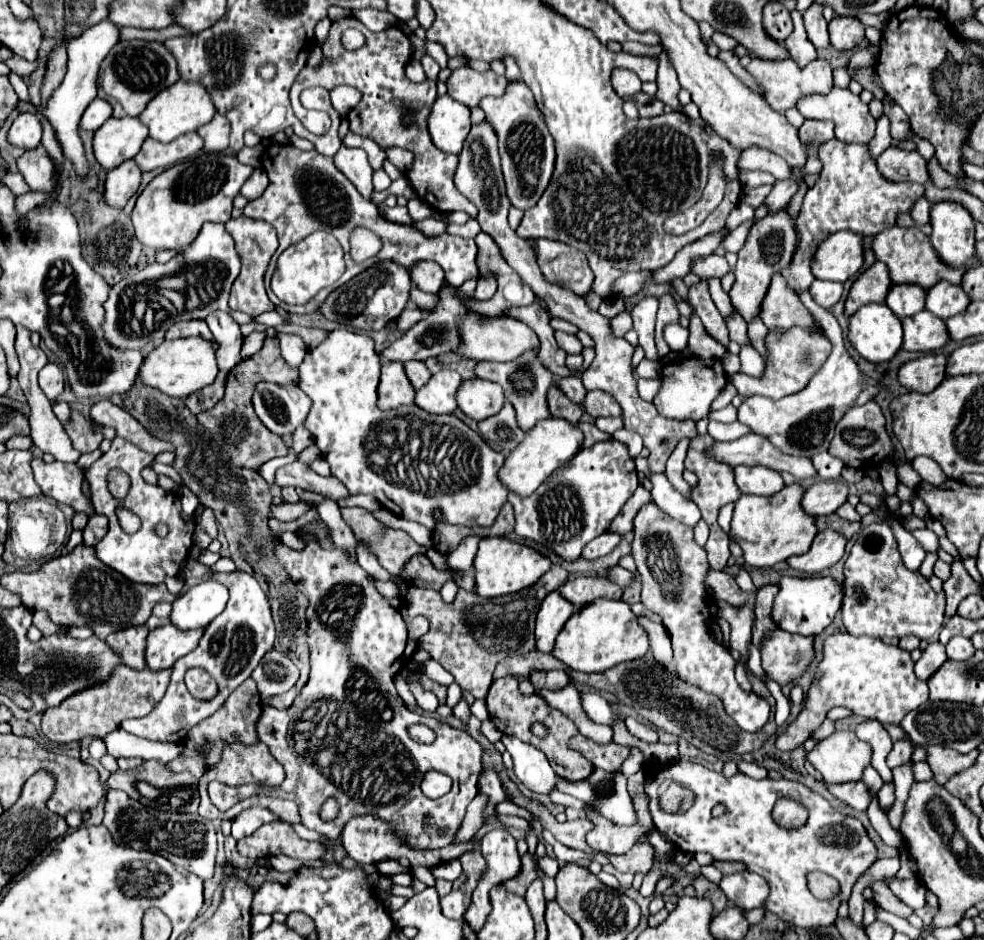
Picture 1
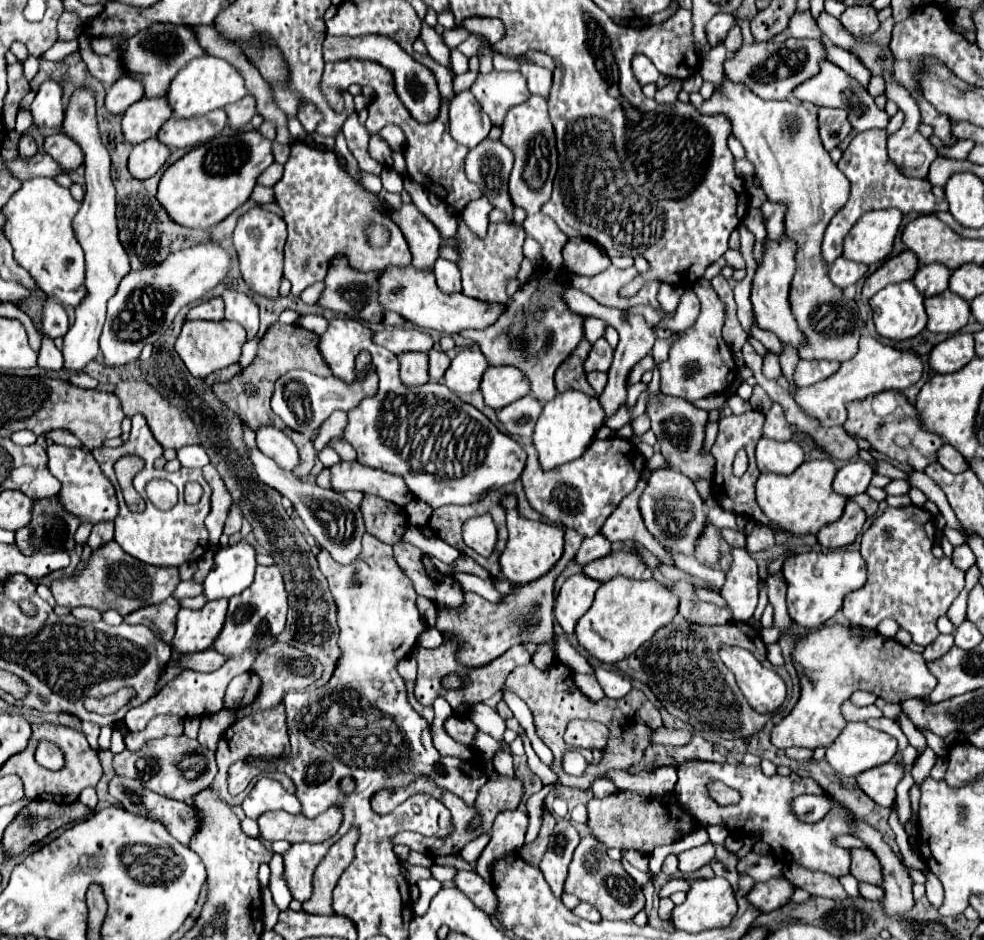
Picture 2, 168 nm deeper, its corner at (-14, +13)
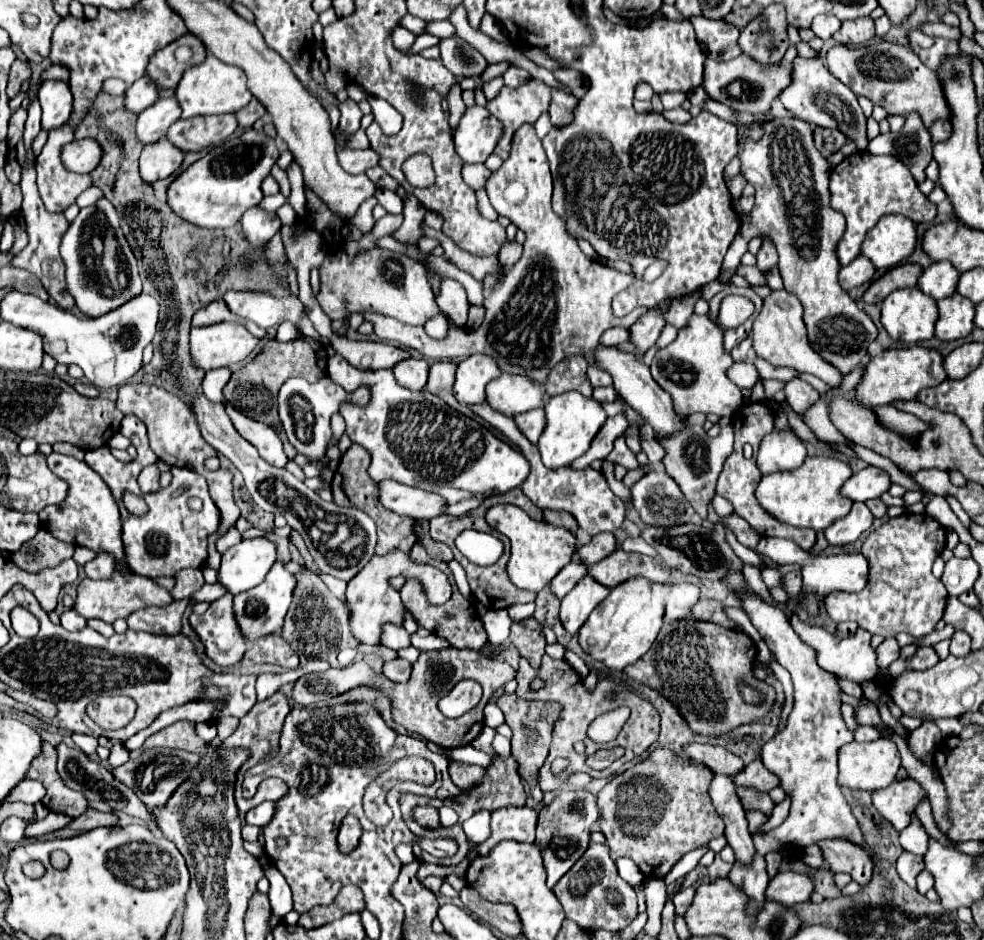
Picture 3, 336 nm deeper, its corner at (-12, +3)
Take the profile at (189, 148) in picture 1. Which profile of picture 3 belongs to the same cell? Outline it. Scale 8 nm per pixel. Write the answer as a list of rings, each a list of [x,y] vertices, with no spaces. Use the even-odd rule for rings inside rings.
[[[232,113],[194,116],[190,120],[174,122],[166,138],[182,152],[196,152],[218,146],[236,130],[237,126],[236,116]]]

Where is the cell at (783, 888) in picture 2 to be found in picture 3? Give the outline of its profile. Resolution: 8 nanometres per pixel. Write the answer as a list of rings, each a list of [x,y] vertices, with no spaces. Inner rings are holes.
[[[780,872],[770,880],[766,890],[766,900],[774,900],[786,906],[796,906],[800,902],[810,900],[812,892],[814,892],[814,882],[808,874]]]

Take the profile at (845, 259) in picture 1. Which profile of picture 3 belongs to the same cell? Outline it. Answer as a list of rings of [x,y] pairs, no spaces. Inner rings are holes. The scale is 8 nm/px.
[[[886,214],[878,220],[878,224],[866,234],[866,240],[862,244],[862,254],[872,260],[876,268],[894,268],[902,264],[914,250],[916,250],[916,222],[902,214]]]

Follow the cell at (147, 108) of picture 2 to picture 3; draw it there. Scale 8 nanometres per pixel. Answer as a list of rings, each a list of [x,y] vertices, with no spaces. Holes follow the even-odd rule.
[[[174,96],[160,98],[156,104],[146,108],[144,112],[140,112],[138,124],[136,124],[138,138],[144,144],[158,142],[162,136],[166,136],[168,128],[180,118],[180,114],[182,114],[182,108]]]

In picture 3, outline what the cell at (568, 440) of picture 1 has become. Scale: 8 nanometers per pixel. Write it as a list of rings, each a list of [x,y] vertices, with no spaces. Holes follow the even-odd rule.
[[[566,392],[566,394],[550,398],[550,402],[546,404],[546,428],[538,442],[542,462],[548,468],[570,466],[576,458],[580,458],[590,448],[594,436],[598,434],[598,430],[602,428],[606,418],[608,416],[606,416],[602,404],[596,402],[594,398],[582,396],[580,392]]]

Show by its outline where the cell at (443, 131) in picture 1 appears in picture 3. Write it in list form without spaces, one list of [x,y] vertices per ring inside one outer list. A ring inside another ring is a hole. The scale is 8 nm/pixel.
[[[472,106],[464,112],[454,132],[456,152],[464,162],[486,162],[502,138],[502,124],[486,108]]]

